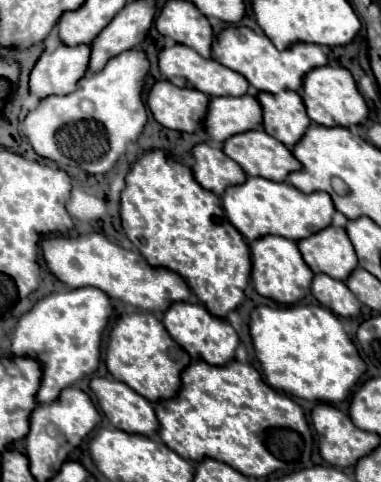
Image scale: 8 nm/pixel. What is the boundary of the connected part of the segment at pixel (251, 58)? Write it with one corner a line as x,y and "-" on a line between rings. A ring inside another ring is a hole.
246,26
224,28
212,44
212,56
220,64
240,72
250,82
250,86
254,86
256,90
264,90
264,92
280,92
280,90
298,92
304,70
312,70
312,66
324,66
328,62
326,54
320,50
318,44
296,42
288,46
286,50
276,50
276,46
264,34
256,34
254,30

